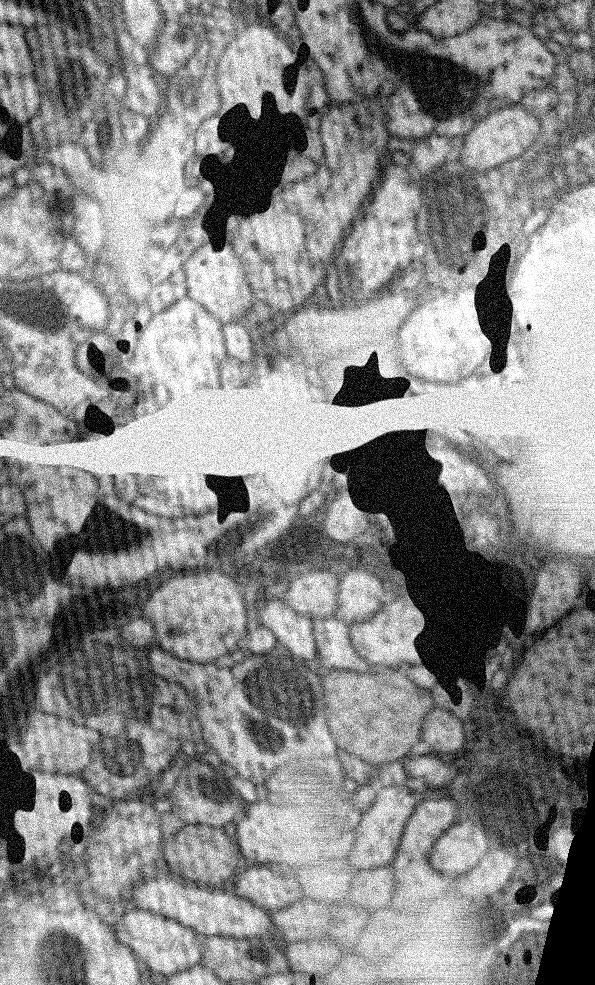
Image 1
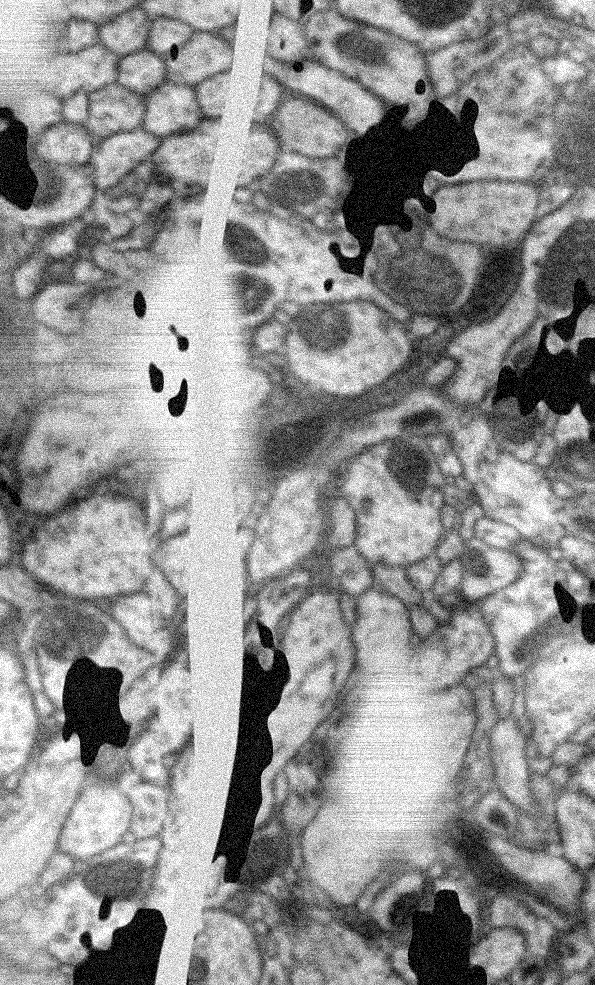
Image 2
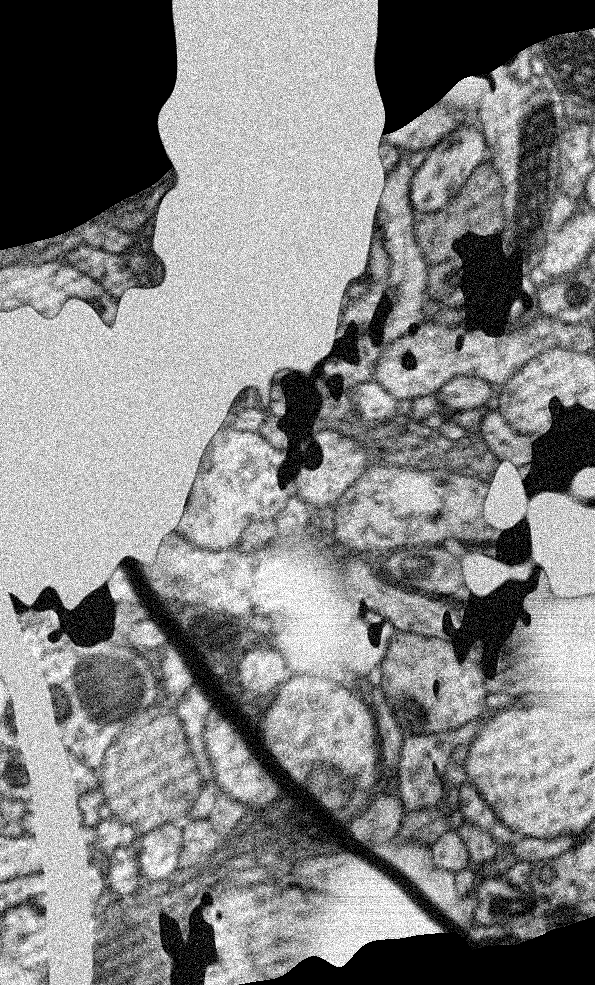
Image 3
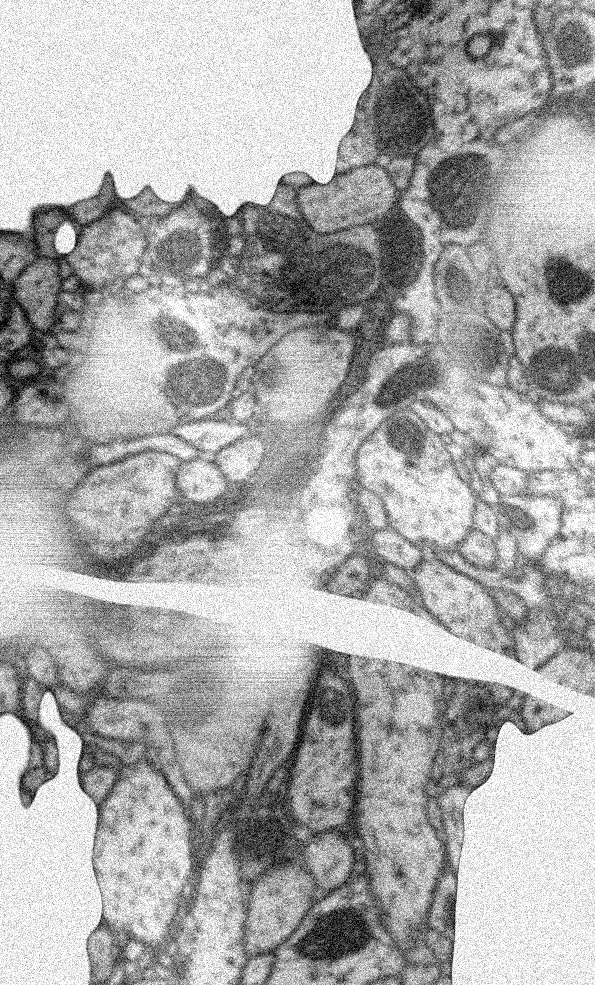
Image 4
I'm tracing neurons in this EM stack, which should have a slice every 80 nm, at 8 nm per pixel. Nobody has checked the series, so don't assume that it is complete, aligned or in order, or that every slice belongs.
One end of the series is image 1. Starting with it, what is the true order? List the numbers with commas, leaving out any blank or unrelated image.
1, 3, 4, 2

